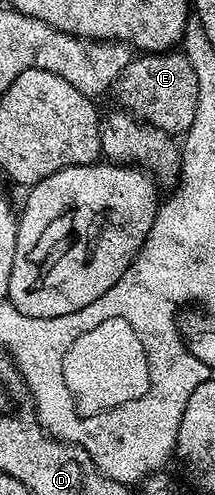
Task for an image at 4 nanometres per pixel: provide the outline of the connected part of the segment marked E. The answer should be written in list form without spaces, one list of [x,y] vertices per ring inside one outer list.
[[[184,51],[151,52],[134,55],[133,61],[119,74],[115,85],[117,100],[124,111],[170,134],[183,134],[195,122],[195,102],[199,94],[199,78],[187,62]]]

